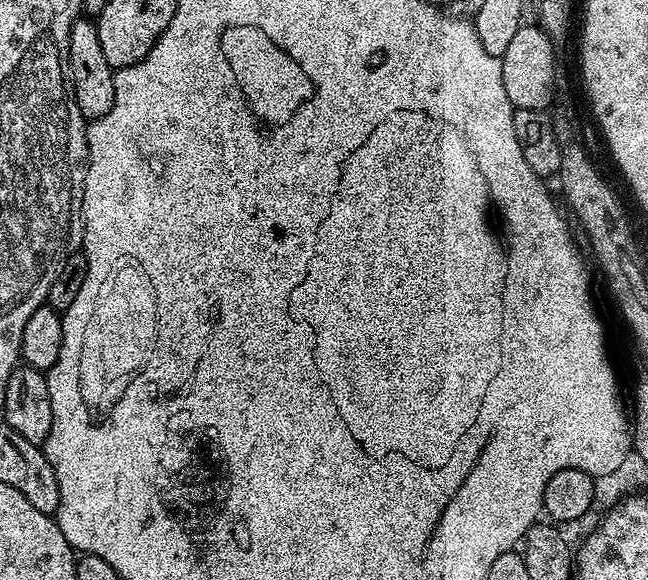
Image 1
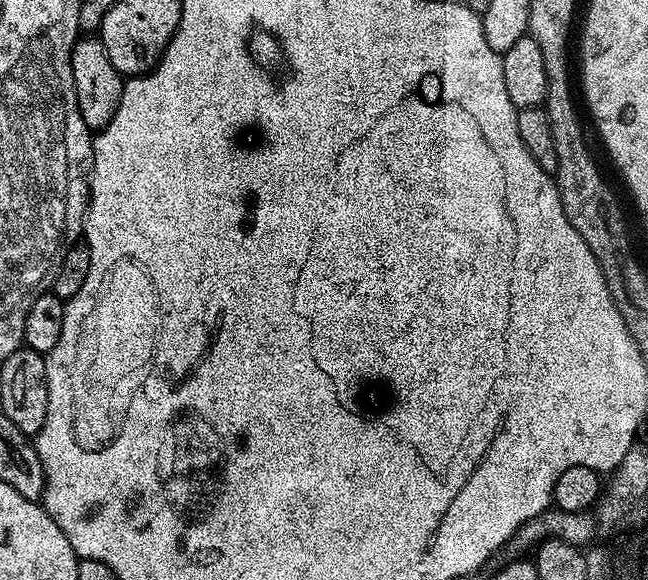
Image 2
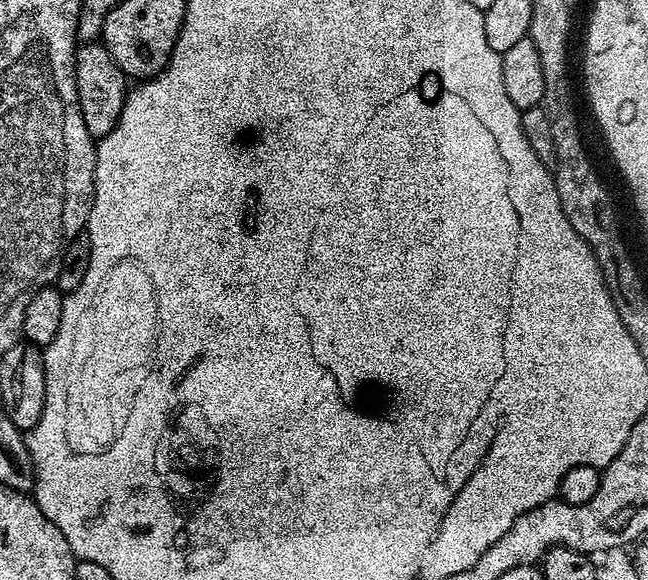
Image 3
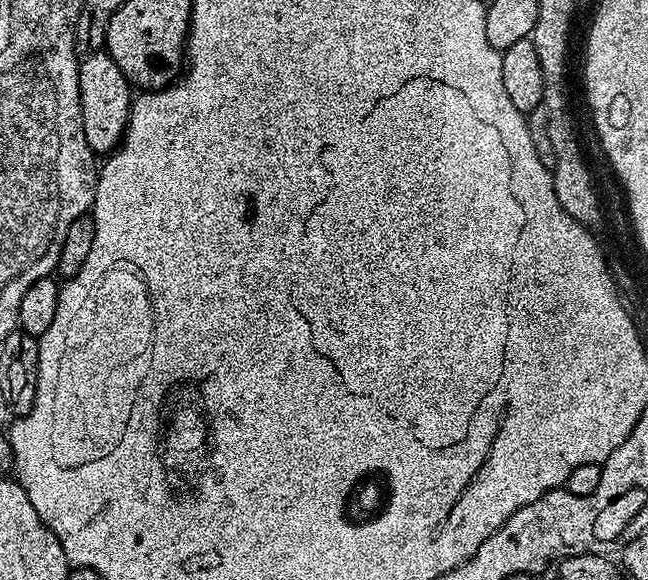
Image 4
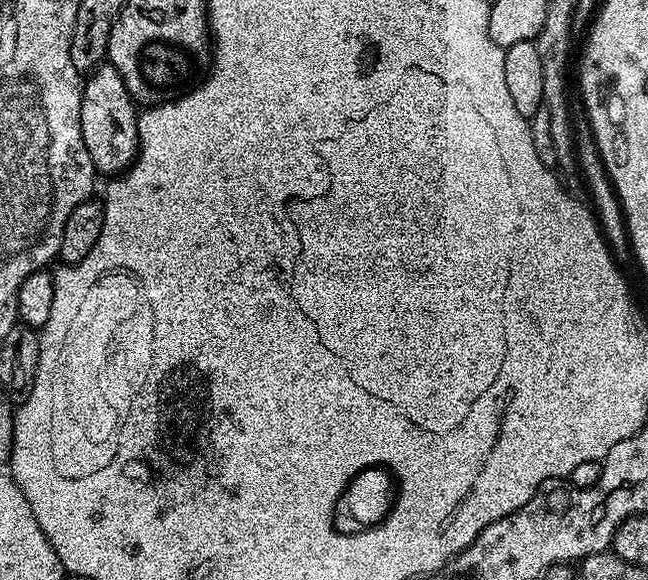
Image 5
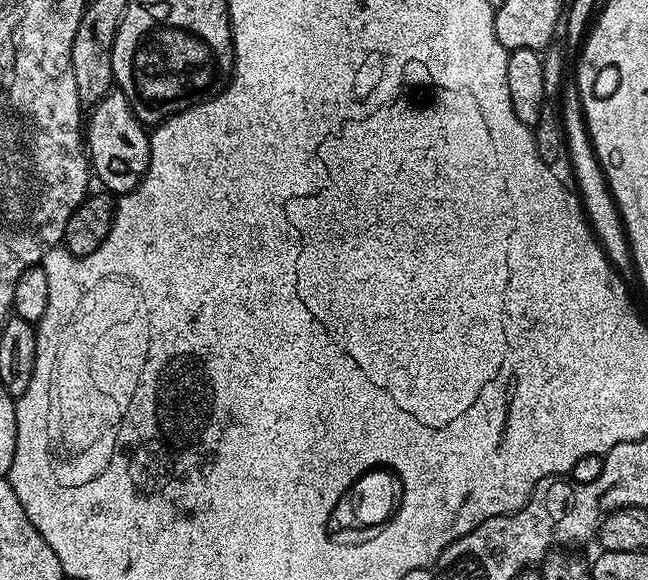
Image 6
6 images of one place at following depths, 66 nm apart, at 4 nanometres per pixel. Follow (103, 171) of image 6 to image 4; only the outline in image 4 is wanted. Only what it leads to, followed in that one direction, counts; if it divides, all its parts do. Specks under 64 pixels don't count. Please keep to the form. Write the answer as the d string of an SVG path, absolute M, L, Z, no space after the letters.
M93 50L80 60L80 109L82 110L82 130L86 134L86 142L97 154L107 154L116 151L124 138L124 129L128 126L128 113L132 110L134 99L133 89L128 79L122 74L118 62L106 50Z

